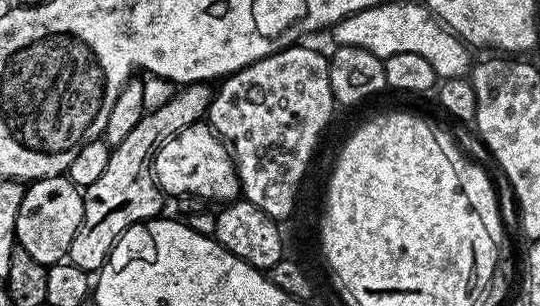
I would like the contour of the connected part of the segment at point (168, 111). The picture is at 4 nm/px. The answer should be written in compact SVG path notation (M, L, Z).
M208 83L181 86L172 94L167 105L156 111L148 111L138 121L138 125L134 125L134 129L126 133L126 141L111 148L102 177L98 177L94 185L83 188L82 225L74 241L70 241L67 262L78 265L78 269L89 273L99 272L108 260L113 245L122 237L122 233L126 233L126 229L130 229L135 223L157 218L161 214L162 192L156 182L154 170L156 152L167 139L190 124L201 122L207 116L213 94L213 88Z

